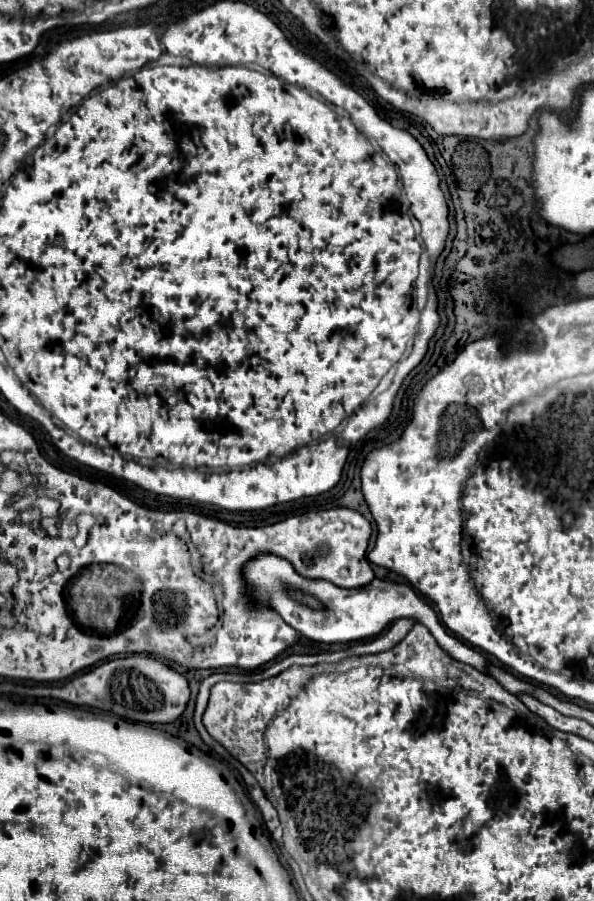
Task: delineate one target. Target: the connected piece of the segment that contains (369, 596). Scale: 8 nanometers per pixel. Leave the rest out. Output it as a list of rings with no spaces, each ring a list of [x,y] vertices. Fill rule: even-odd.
[[[262,554],[262,558],[254,558],[252,562],[246,564],[246,580],[248,586],[254,586],[250,592],[258,602],[262,604],[270,604],[288,626],[292,626],[300,636],[314,640],[314,642],[324,642],[324,644],[342,644],[342,642],[354,642],[354,640],[362,640],[362,638],[372,638],[378,636],[390,622],[394,622],[396,618],[416,618],[418,622],[422,622],[432,636],[438,640],[438,644],[456,660],[466,662],[470,666],[476,666],[478,670],[486,672],[486,658],[472,650],[470,646],[462,644],[458,638],[448,636],[444,626],[440,624],[440,620],[436,618],[434,610],[408,586],[408,584],[396,584],[390,580],[378,580],[374,578],[370,584],[362,586],[362,588],[354,588],[354,590],[346,590],[346,588],[338,588],[326,580],[306,580],[302,576],[298,576],[292,568],[292,564],[284,558],[272,556],[272,554]],[[292,590],[304,592],[308,596],[318,598],[320,608],[310,608],[306,604],[302,604],[300,600],[294,600],[290,596]]]

